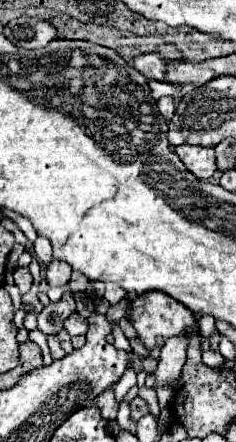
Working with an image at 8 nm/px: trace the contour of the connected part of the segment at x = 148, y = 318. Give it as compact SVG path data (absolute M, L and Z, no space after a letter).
M148 292L138 296L132 304L132 324L146 348L164 344L170 338L170 332L196 330L192 310L164 292Z

